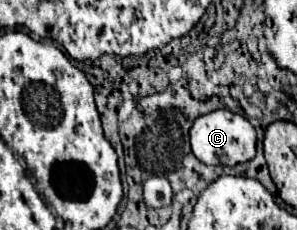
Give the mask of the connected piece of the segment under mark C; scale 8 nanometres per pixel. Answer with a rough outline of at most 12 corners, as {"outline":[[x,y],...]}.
{"outline":[[225,108],[199,116],[191,150],[211,166],[255,156],[251,122]]}

